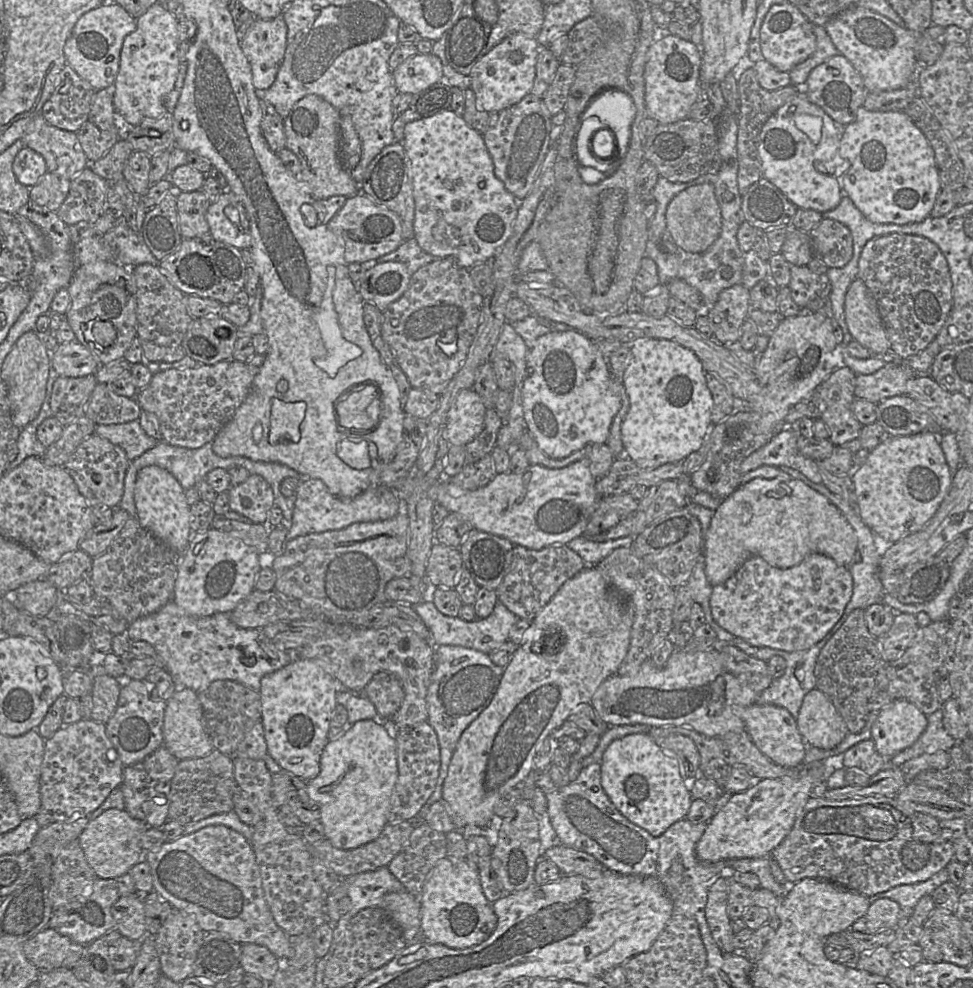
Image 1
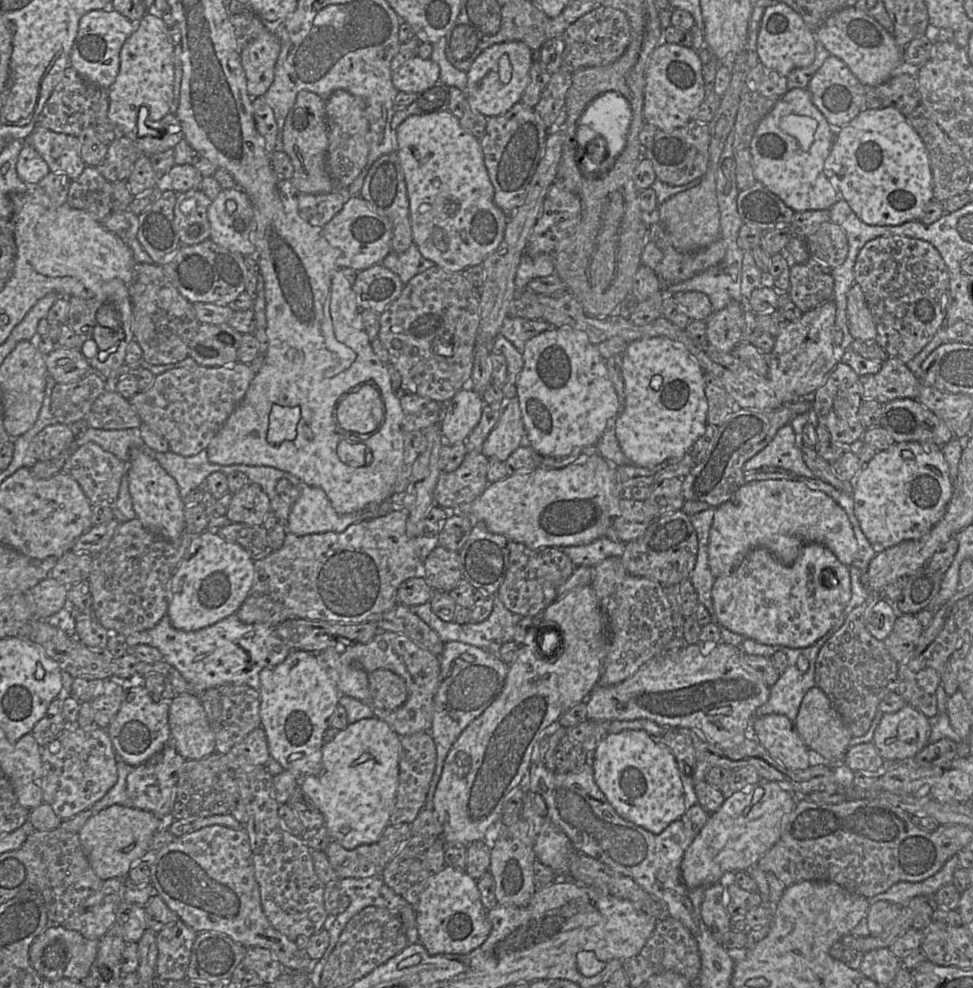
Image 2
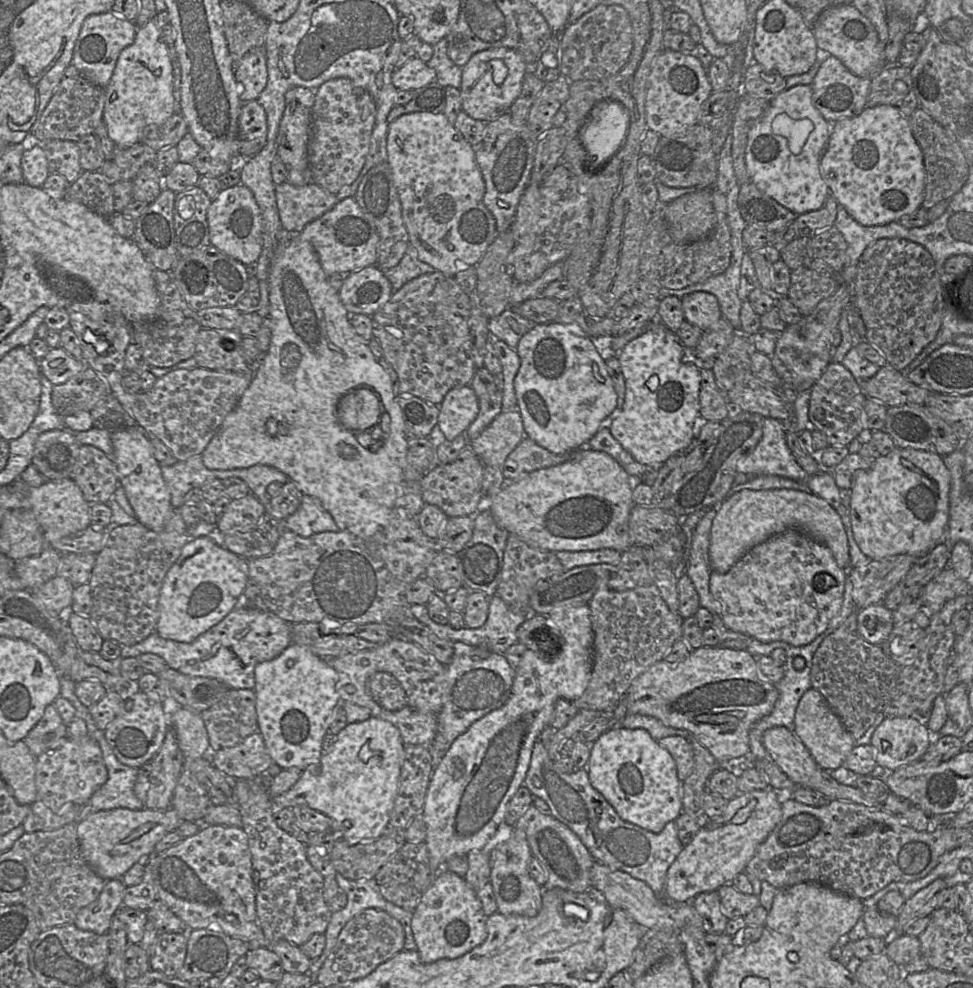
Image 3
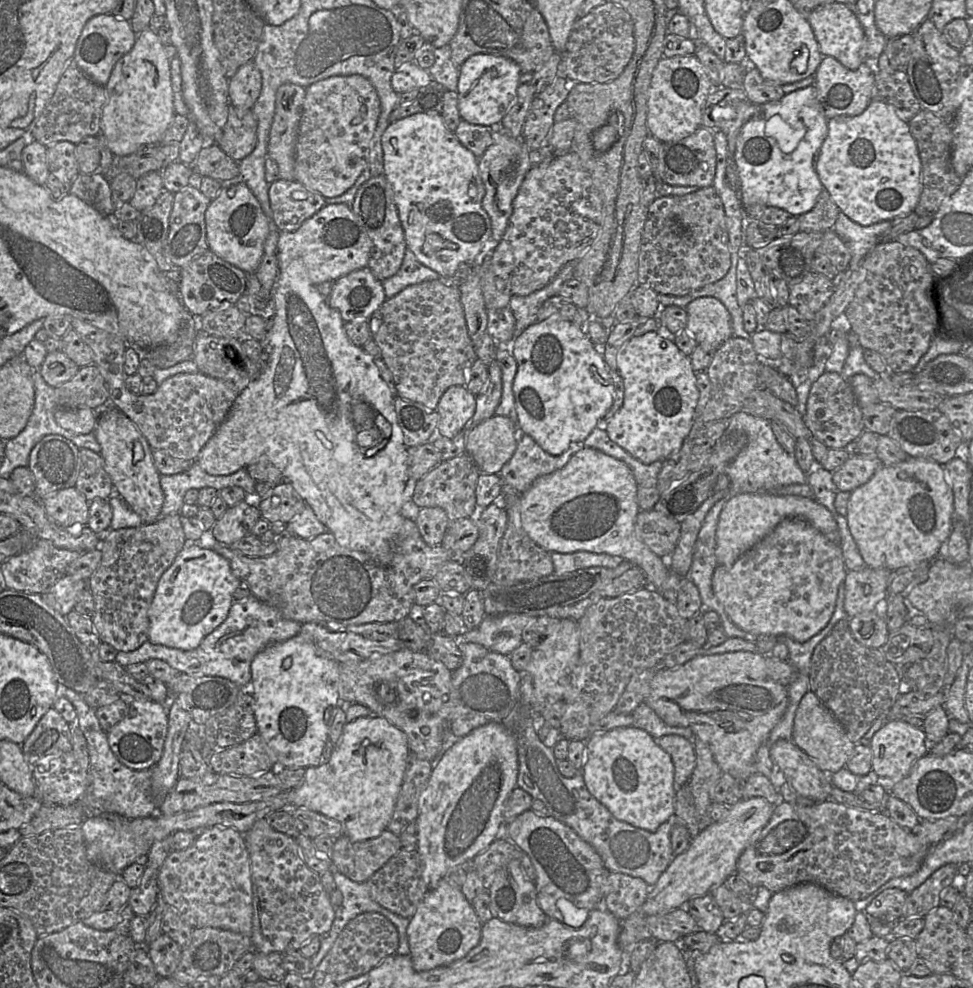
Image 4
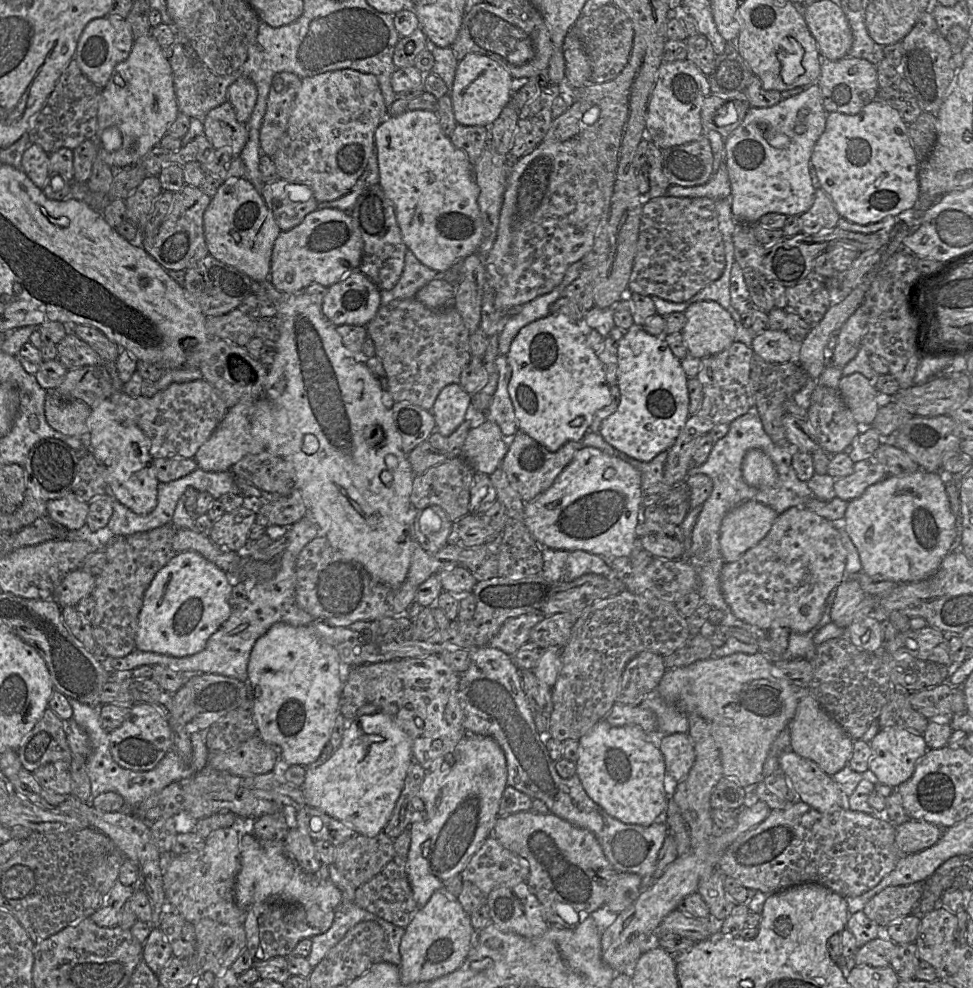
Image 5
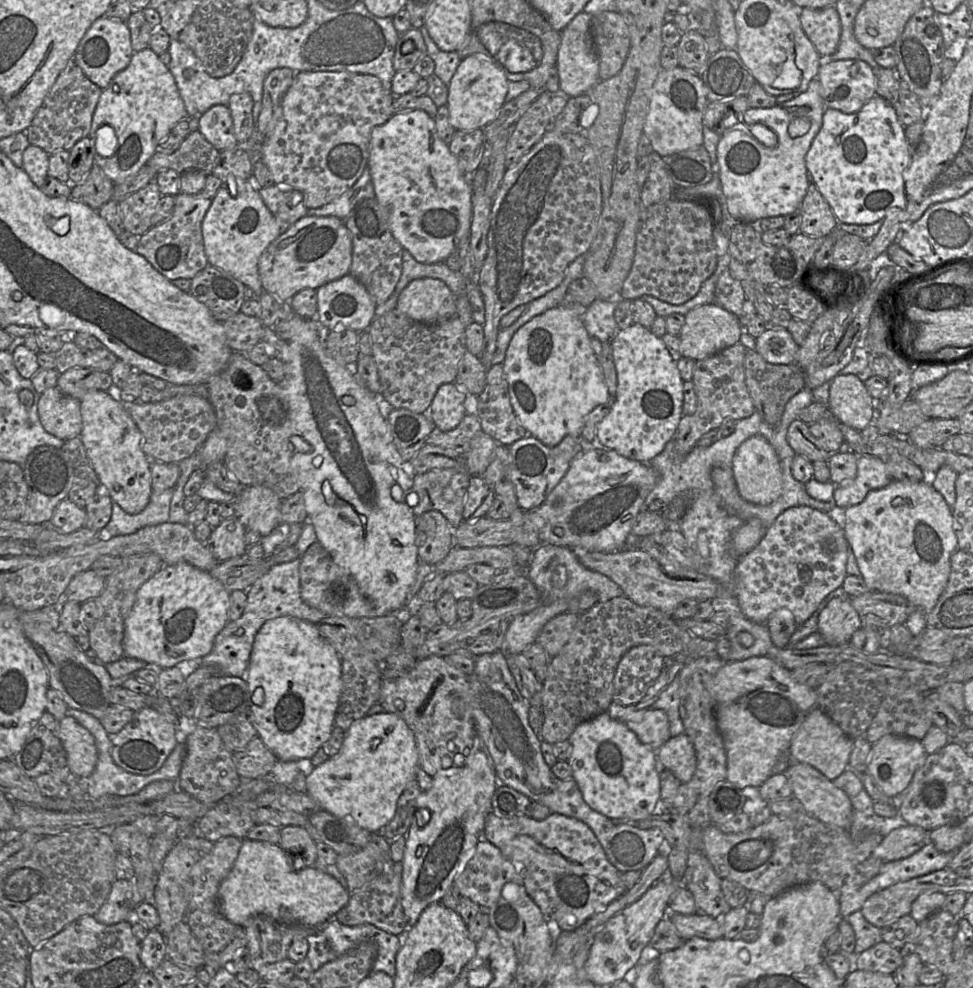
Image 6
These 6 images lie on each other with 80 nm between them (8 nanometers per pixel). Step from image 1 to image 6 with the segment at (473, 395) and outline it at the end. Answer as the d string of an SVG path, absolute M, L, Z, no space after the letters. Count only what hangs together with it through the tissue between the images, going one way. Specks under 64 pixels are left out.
M455 383L442 384L427 413L435 427L443 432L455 429L466 415L466 398Z

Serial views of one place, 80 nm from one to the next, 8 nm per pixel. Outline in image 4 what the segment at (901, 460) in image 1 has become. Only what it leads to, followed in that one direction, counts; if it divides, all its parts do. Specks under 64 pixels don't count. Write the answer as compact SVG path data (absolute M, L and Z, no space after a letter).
M907 458L896 465L880 467L865 484L855 488L845 517L866 566L895 571L937 557L952 530L953 493L945 481L942 465L925 458Z

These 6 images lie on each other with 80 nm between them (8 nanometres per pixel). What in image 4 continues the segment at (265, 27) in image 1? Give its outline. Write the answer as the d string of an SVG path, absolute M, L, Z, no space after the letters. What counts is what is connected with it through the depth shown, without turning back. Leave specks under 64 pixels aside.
M252 61L242 65L229 79L229 101L236 109L252 110L262 89L262 76Z

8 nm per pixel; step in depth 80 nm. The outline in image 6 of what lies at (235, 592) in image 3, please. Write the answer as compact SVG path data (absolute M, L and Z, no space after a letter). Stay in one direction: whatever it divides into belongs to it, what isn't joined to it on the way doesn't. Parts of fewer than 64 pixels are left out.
M187 562L164 565L137 590L134 605L124 623L123 657L139 659L161 669L204 657L212 650L216 635L229 622L229 597L223 584L208 571Z

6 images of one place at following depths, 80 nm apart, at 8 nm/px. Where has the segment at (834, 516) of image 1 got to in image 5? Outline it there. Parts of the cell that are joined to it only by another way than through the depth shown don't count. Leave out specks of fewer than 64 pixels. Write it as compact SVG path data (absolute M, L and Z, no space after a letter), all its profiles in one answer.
M748 501L723 518L720 528L720 553L725 563L737 561L770 531L778 513L767 505Z

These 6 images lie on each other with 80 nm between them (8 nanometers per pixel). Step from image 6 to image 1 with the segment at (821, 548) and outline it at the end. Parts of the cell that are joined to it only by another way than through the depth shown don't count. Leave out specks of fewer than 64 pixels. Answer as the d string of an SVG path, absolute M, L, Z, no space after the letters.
M811 554L806 557L801 563L790 568L778 568L771 566L759 556L749 557L740 568L727 581L722 584L713 586L710 598L710 607L714 620L725 630L730 632L735 637L742 638L749 644L758 647L770 647L780 649L787 652L807 650L817 644L839 621L845 607L851 599L853 592L853 580L847 567L838 565L833 559L822 554Z

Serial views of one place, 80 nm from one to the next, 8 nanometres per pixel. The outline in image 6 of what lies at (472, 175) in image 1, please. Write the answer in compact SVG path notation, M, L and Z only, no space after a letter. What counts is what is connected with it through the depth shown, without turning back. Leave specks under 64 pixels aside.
M423 110L401 111L394 113L386 122L375 126L371 130L369 143L369 156L367 168L370 171L371 179L374 186L375 198L378 202L389 210L389 227L394 238L401 246L408 250L413 258L420 263L444 262L445 259L456 250L460 239L463 236L470 237L471 220L472 220L472 194L473 189L470 182L470 176L462 172L459 167L458 159L449 150L449 145L443 142L438 136L435 120Z

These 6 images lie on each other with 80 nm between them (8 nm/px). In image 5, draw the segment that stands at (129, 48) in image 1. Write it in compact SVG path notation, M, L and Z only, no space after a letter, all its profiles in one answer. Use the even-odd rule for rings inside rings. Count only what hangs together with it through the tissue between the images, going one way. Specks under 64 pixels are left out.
M151 34L139 37L128 58L115 67L108 83L102 88L97 130L92 139L96 156L100 156L109 166L123 168L135 165L152 147L159 145L179 113L169 60ZM111 126L116 127L122 136L122 144L115 151L106 150L101 140L103 131Z

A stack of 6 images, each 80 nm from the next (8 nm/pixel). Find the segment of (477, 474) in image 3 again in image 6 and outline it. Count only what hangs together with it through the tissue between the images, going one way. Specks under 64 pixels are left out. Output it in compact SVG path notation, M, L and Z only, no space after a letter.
M455 468L432 469L415 474L406 502L413 507L416 517L436 510L457 528L463 521L464 501L470 478L467 470Z

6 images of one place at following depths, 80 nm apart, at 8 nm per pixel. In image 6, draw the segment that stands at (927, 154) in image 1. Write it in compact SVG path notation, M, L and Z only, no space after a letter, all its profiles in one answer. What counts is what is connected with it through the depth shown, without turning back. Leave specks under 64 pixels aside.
M876 94L855 113L826 108L821 129L805 160L814 184L830 205L837 221L869 225L883 220L892 208L905 207L905 172L911 156L905 127L894 107Z

